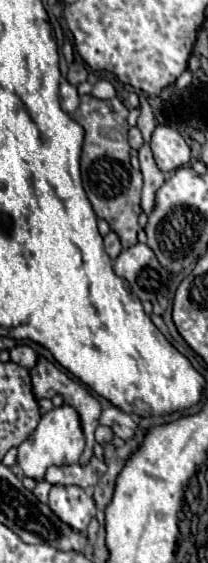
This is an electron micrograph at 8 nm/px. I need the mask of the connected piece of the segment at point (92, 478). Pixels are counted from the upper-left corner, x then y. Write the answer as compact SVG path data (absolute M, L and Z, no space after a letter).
M93 456L87 466L79 466L79 464L63 466L63 468L51 466L45 474L45 480L49 484L73 484L73 486L85 488L85 486L95 486L97 480L101 478L101 474L104 474L106 470L105 462L101 462Z

